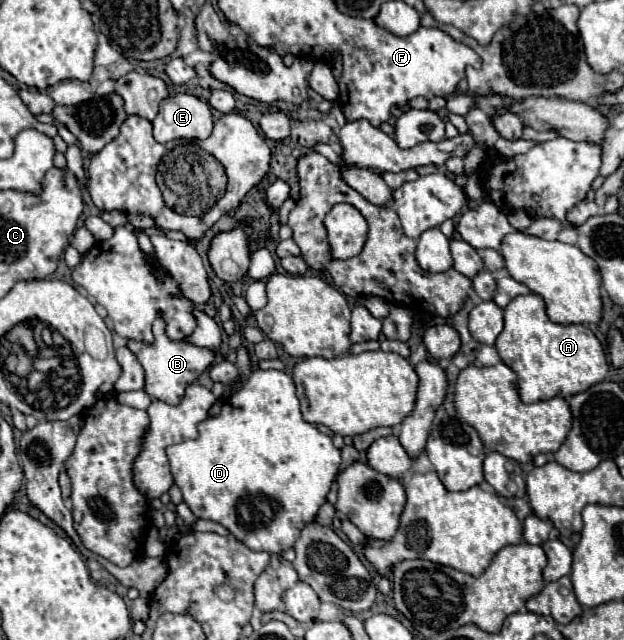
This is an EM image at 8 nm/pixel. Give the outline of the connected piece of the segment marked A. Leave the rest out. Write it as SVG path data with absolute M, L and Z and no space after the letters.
M532 292L516 296L504 308L504 330L494 346L502 362L516 372L522 402L538 402L554 396L570 398L602 382L608 374L604 348L592 330L582 324L554 324L546 316L544 300Z

